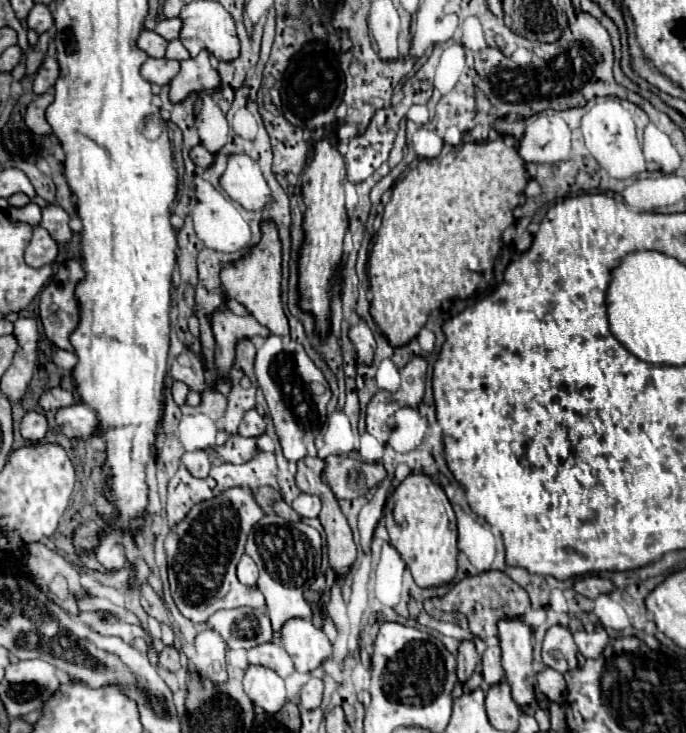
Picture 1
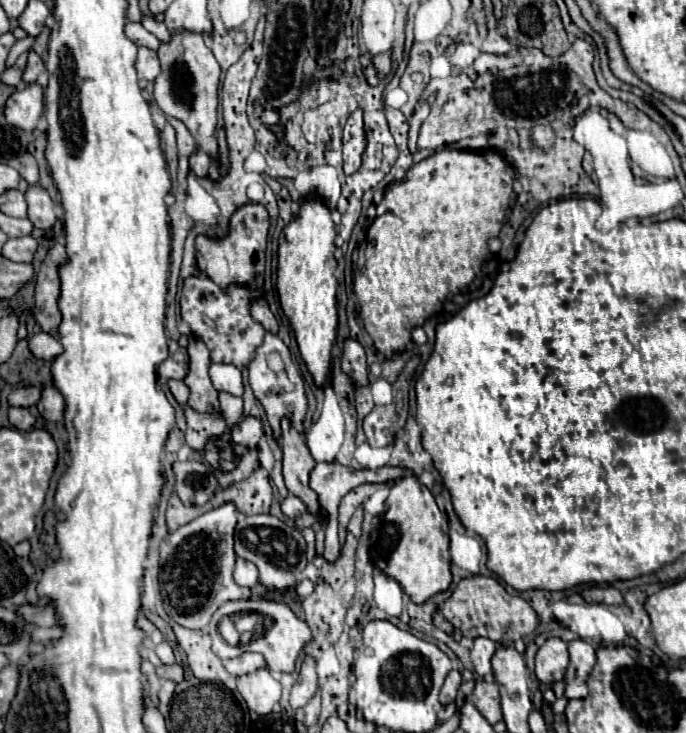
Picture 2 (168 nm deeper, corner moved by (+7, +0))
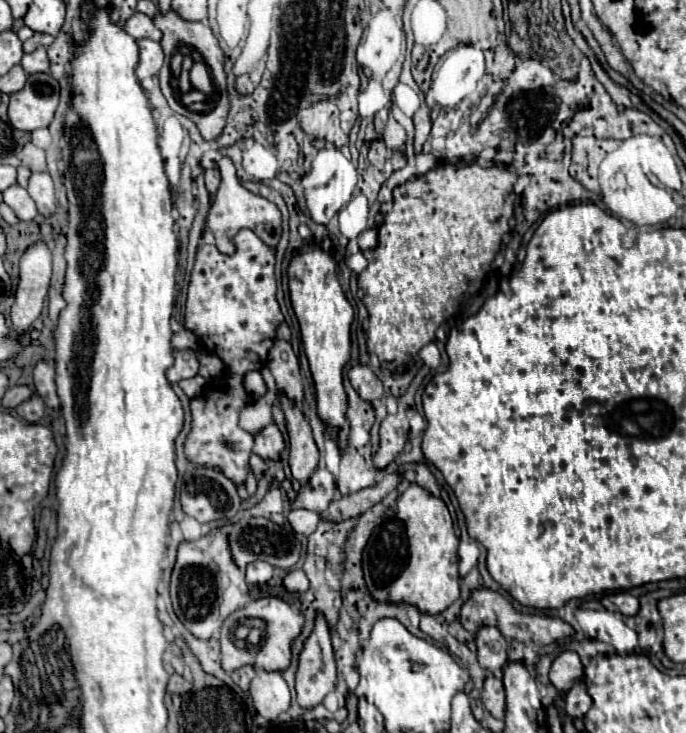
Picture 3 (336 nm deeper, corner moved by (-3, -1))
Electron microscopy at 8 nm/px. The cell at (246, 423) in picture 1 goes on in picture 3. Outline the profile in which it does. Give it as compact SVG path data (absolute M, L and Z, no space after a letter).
M274 423L266 425L260 433L254 435L254 453L260 455L262 459L278 459L280 451L284 449L284 439L282 433L278 431L278 427Z

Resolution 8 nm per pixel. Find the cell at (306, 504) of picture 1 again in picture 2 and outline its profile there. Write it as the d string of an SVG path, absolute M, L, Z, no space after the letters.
M288 496L288 498L282 500L282 512L290 520L294 520L296 516L300 516L300 514L306 512L306 504L300 498L296 498L296 496Z

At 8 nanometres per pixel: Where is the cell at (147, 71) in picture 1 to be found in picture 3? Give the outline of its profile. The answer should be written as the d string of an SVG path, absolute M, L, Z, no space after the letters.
M140 39L138 47L140 47L140 63L136 67L138 79L156 77L164 65L164 53L162 53L160 43L150 41L150 39Z

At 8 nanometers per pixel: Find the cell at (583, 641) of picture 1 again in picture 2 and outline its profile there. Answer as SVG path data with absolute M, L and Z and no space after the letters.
M574 640L568 644L568 652L570 652L570 664L564 674L564 682L566 682L564 696L568 700L586 698L588 696L586 680L596 662L596 656L594 656L596 648L584 640Z

